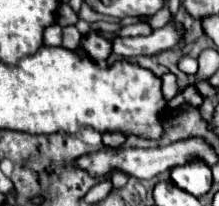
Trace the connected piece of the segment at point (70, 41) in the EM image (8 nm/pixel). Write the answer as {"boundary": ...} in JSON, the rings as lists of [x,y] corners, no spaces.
{"boundary":[[[66,25],[62,31],[64,31],[64,41],[62,41],[62,45],[64,45],[66,49],[72,49],[72,51],[84,55],[84,51],[80,49],[80,31],[78,31],[74,25]]]}

